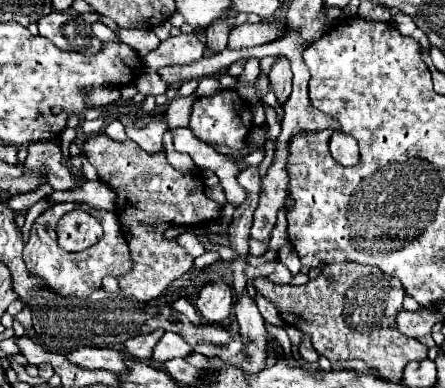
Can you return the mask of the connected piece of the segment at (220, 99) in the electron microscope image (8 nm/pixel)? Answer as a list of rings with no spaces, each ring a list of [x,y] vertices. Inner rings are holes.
[[[222,90],[208,98],[196,98],[188,124],[188,128],[198,140],[212,146],[226,146],[238,152],[244,150],[246,146],[246,132],[250,130],[250,126],[252,126],[252,112],[248,106],[244,106],[244,101],[238,98],[234,90]]]

